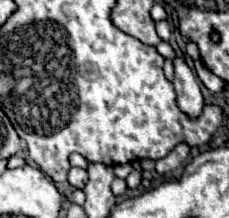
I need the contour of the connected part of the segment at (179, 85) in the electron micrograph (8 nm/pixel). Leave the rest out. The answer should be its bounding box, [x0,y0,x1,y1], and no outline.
[156,44,204,118]

